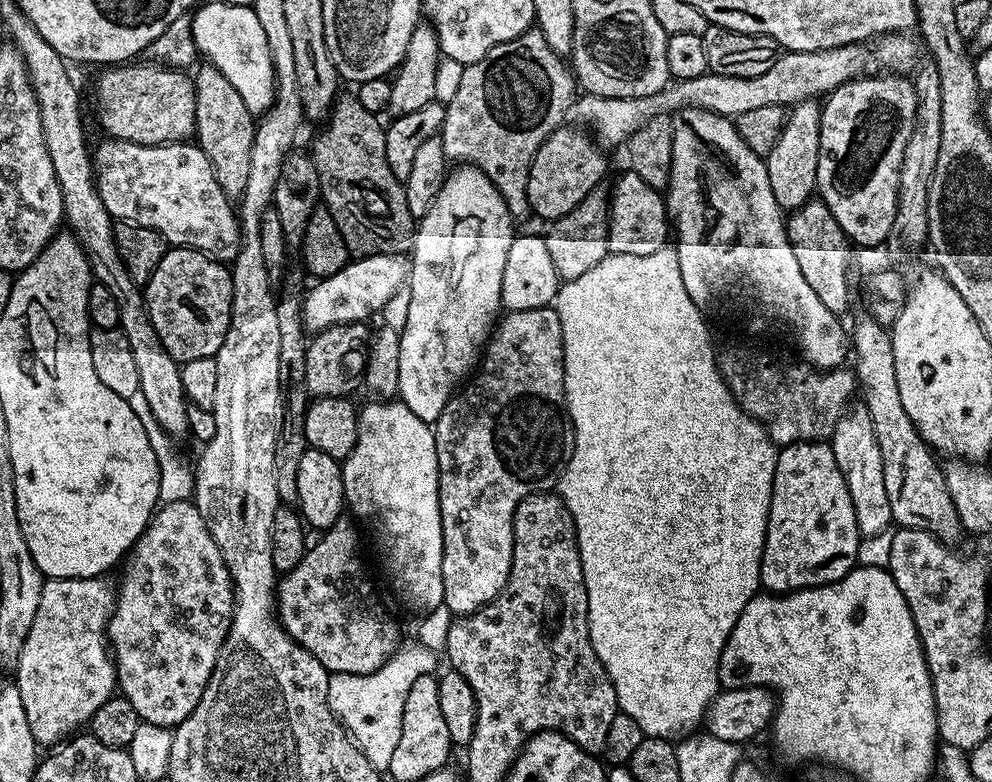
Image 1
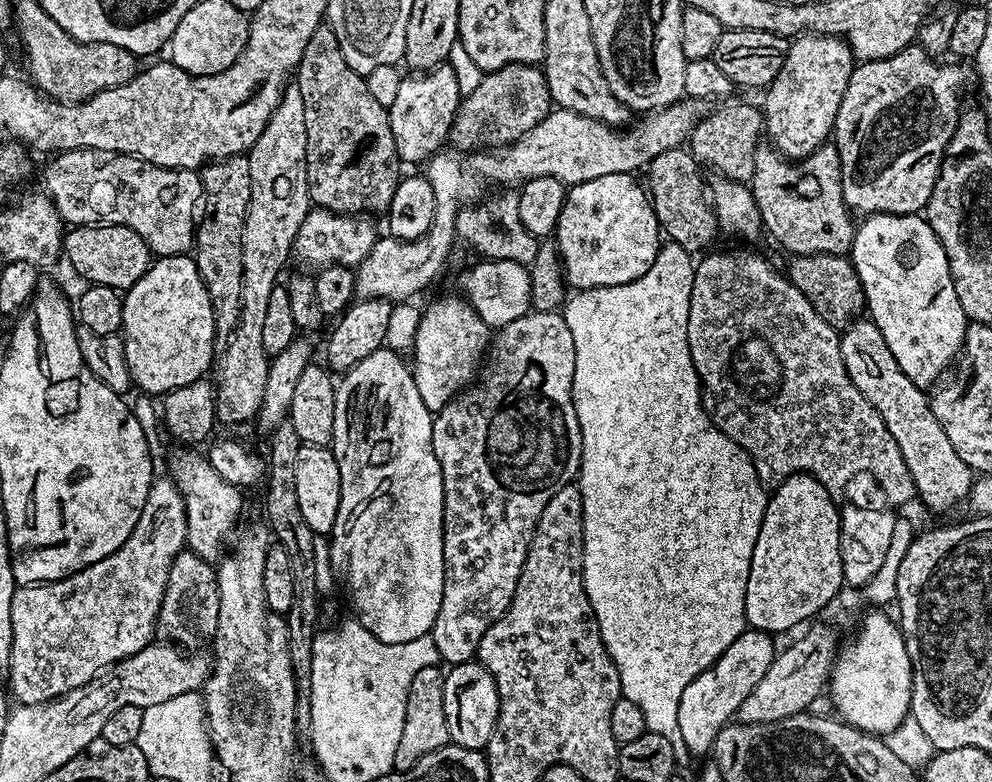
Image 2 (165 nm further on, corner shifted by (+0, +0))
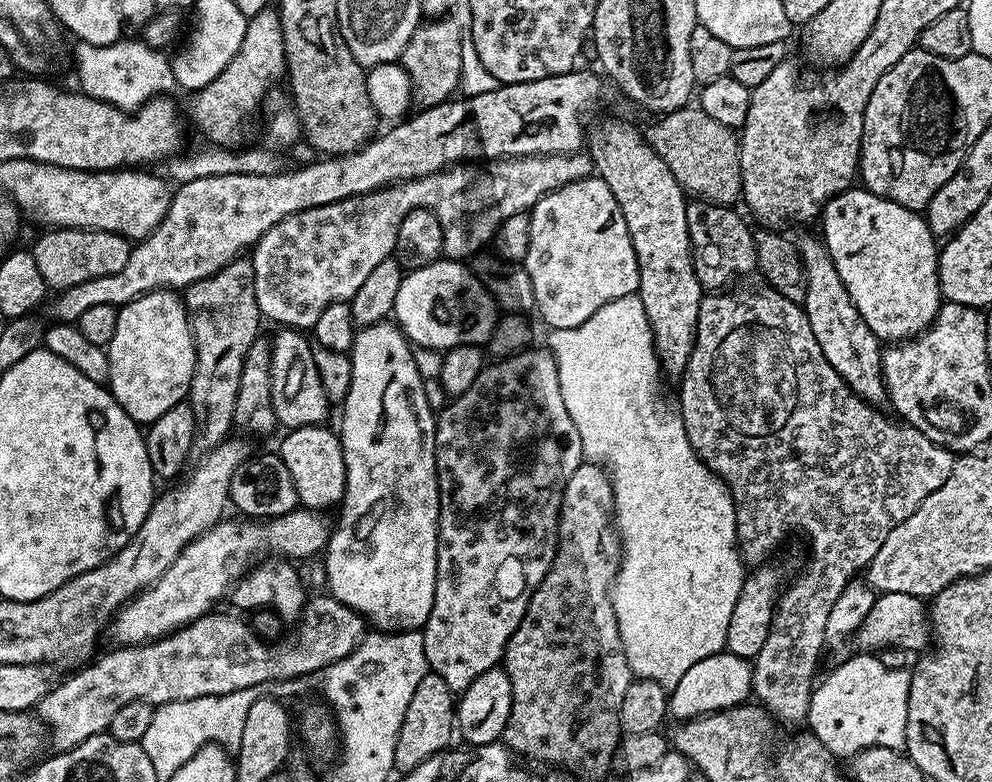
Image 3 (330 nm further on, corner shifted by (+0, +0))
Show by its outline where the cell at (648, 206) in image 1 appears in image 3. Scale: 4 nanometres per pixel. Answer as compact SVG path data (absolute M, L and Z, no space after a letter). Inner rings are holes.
M595 174L546 193L531 207L530 246L522 263L526 274L530 274L530 286L534 286L535 311L540 312L549 329L582 326L582 322L586 322L590 314L602 310L606 302L640 290L638 258L626 230L626 218L622 218L622 210L618 210L610 186Z

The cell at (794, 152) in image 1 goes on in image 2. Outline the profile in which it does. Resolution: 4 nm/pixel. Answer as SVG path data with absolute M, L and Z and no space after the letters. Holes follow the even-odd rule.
M805 34L797 36L789 43L788 53L782 62L782 70L778 70L766 91L763 93L764 132L770 139L771 147L781 156L789 160L804 160L814 150L829 143L836 127L838 106L842 106L842 94L846 94L846 86L850 86L850 74L854 67L852 47L838 36L814 36Z

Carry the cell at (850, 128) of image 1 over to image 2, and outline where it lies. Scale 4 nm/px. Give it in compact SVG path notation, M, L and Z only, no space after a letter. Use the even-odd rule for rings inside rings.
M909 46L890 58L865 60L853 67L834 129L834 143L842 166L842 198L849 213L860 218L877 216L880 212L910 216L923 213L930 202L946 146L960 120L962 103L956 97L956 88L968 80L963 63L944 63L948 62L941 62L925 48Z

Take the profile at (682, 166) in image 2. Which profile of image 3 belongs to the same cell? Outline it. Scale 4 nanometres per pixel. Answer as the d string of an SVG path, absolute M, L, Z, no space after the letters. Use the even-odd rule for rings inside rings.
M699 198L693 199L691 203L689 203L688 209L686 210L686 226L688 227L688 233L690 234L690 242L692 243L692 265L694 266L694 270L696 271L696 276L700 279L700 287L704 290L720 290L725 287L724 284L727 280L732 280L736 275L739 274L740 268L750 268L750 270L756 268L756 247L754 246L754 242L752 241L752 237L754 235L753 229L748 229L748 224L743 220L742 217L736 213L737 209L732 206L725 206L723 204L710 204L707 200L701 200Z

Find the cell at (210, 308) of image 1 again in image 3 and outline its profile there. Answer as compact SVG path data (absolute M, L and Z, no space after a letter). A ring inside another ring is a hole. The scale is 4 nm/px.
M172 290L147 292L119 309L114 338L106 349L110 362L106 387L132 420L147 426L162 418L170 406L185 403L196 365L192 325L183 299Z

